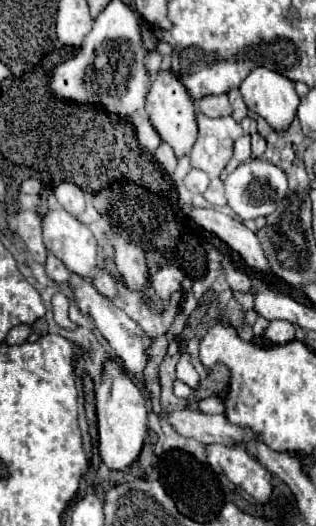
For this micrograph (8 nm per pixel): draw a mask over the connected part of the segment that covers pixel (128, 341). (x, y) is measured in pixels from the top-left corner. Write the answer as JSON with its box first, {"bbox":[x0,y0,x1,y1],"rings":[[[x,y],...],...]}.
{"bbox":[69,274,151,390],"rings":[[[77,274],[71,276],[69,284],[71,284],[73,292],[75,292],[75,302],[77,302],[77,306],[93,318],[95,328],[103,334],[103,338],[109,342],[109,346],[111,346],[111,348],[117,352],[117,356],[123,360],[127,372],[129,372],[135,380],[139,380],[139,382],[141,382],[141,388],[145,390],[145,366],[147,366],[147,360],[149,360],[149,356],[147,356],[147,346],[151,344],[151,336],[145,334],[145,332],[139,328],[139,324],[137,324],[135,320],[131,320],[123,310],[119,310],[119,308],[117,308],[113,302],[109,302],[105,296],[101,296],[91,284],[83,282]]]}

